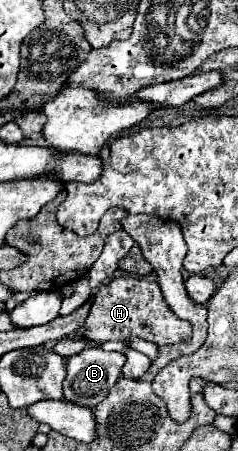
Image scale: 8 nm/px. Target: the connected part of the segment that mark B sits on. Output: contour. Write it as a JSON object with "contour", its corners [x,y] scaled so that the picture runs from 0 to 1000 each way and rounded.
{"contour":[[[357,772],[324,789],[298,789],[282,798],[282,838],[265,847],[273,887],[332,896],[332,900],[374,900],[374,905],[408,900],[500,843],[517,807],[525,807],[525,785],[441,780],[441,776],[408,776],[408,772]]]}

